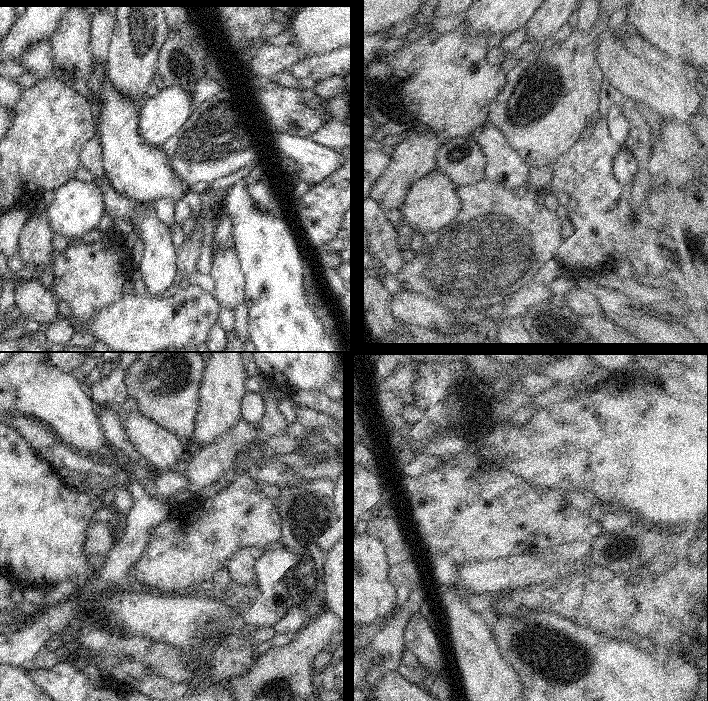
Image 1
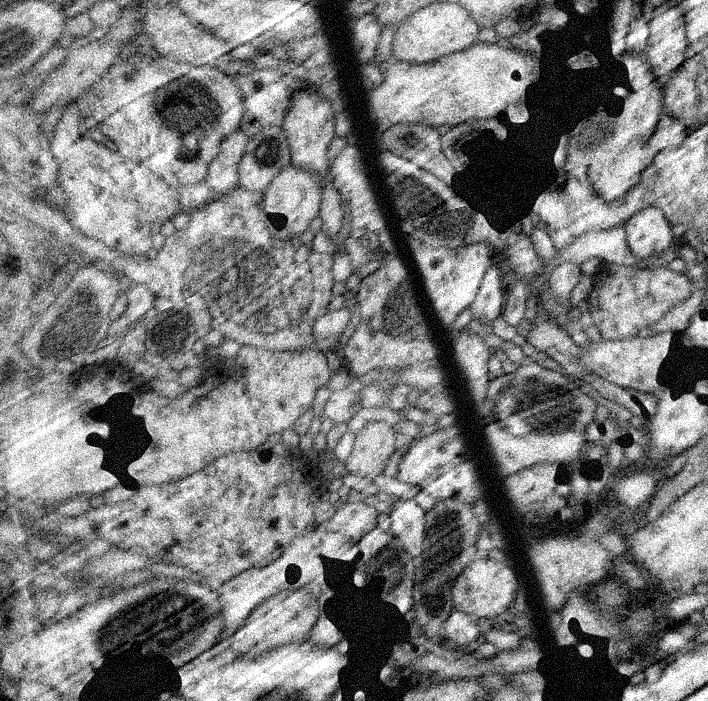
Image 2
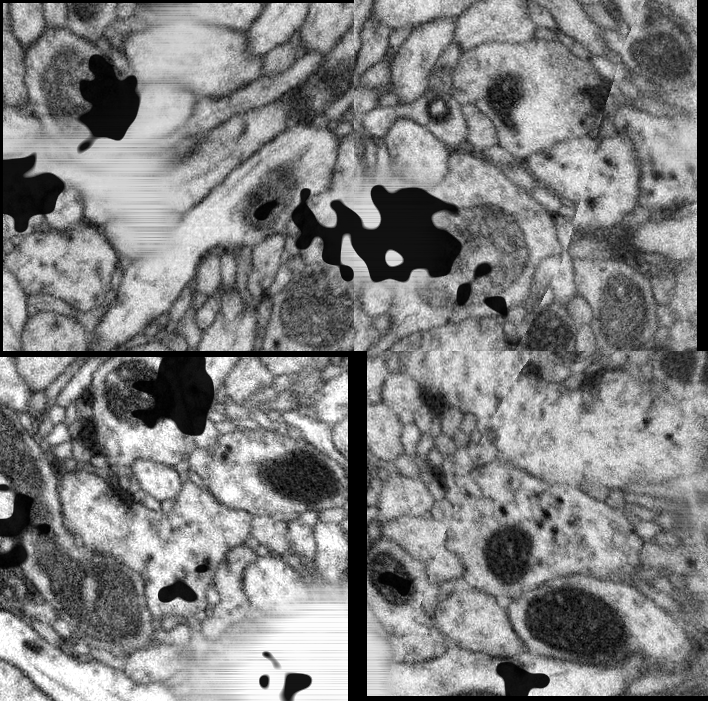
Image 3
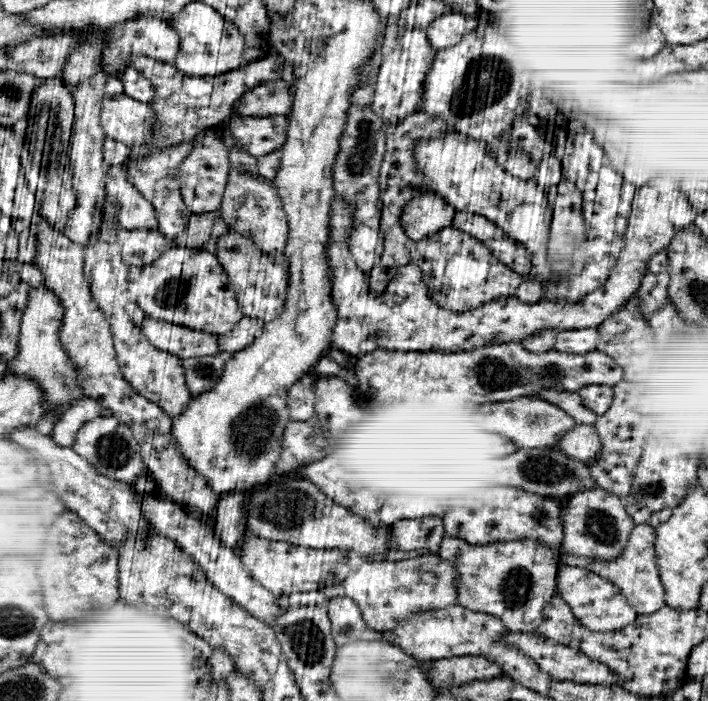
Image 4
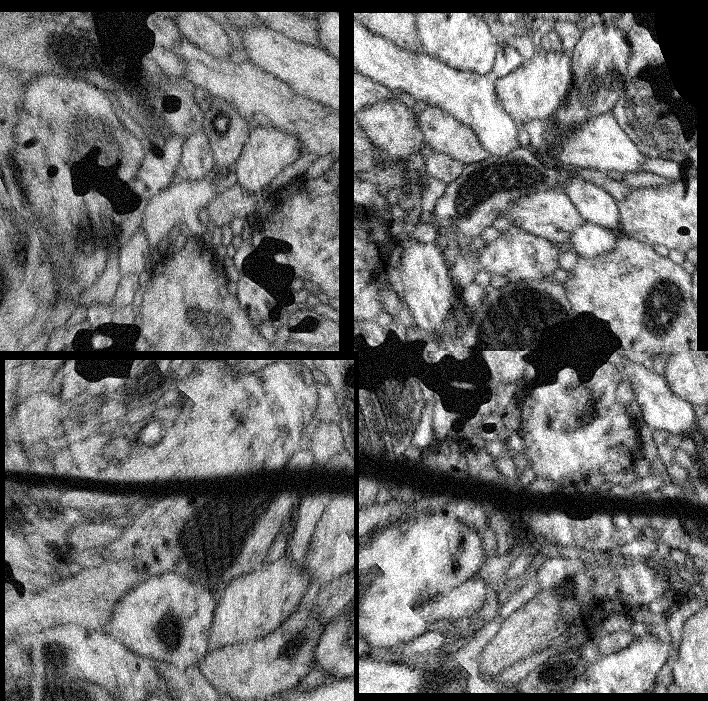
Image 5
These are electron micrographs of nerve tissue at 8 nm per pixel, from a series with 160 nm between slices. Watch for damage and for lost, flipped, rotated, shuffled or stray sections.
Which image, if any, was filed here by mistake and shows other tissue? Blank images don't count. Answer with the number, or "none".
4

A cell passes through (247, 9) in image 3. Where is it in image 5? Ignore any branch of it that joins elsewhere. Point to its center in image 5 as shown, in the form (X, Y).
(451, 33)

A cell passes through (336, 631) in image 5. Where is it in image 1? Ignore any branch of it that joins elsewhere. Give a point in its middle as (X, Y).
(360, 491)

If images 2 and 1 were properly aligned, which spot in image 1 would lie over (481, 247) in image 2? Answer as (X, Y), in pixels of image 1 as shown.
(241, 219)

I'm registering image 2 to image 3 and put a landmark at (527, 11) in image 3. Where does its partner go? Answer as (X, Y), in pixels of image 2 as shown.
(170, 33)

